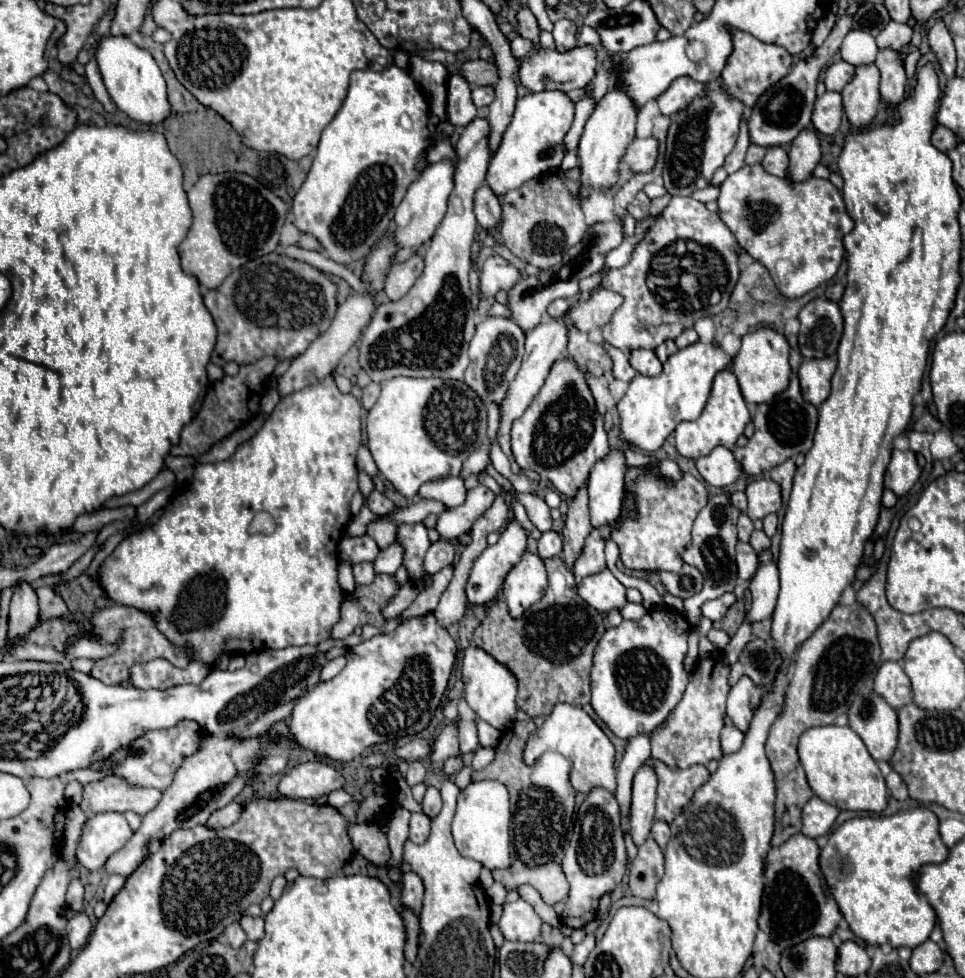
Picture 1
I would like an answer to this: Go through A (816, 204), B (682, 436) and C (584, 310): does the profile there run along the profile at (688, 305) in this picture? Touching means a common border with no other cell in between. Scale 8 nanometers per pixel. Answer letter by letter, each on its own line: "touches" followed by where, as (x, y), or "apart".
A: touches (731, 231)
B: apart
C: touches (614, 310)

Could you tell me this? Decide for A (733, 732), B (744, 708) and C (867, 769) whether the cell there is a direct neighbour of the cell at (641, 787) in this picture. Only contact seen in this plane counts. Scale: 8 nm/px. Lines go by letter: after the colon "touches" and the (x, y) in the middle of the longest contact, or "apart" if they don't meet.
A: apart
B: apart
C: apart

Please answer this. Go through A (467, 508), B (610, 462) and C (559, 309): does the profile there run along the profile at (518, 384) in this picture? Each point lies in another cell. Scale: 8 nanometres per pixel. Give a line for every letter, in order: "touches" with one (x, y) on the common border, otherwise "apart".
A: apart
B: apart
C: touches (556, 317)

